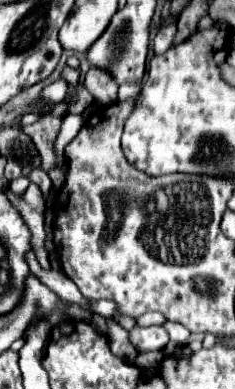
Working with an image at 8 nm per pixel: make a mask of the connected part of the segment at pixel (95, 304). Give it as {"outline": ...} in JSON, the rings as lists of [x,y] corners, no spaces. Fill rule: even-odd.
{"outline":[[[90,301],[90,307],[94,313],[104,317],[114,317],[118,313],[118,305],[114,305],[114,301]]]}

